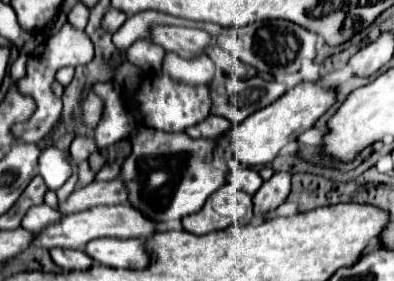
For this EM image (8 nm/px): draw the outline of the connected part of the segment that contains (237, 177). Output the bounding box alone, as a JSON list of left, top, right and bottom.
[228,165,262,195]

